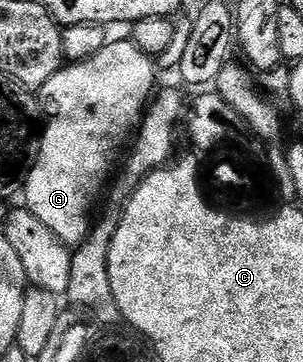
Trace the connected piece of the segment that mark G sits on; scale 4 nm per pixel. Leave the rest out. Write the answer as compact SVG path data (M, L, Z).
M112 39L106 47L102 47L102 51L98 51L98 55L85 61L65 64L38 90L43 112L47 116L49 113L52 118L49 121L47 118L43 126L38 159L30 171L28 182L24 184L22 200L26 208L67 246L80 245L92 228L93 218L88 218L92 213L92 204L95 203L100 188L108 181L108 172L116 161L115 153L123 147L124 140L126 145L133 136L146 112L146 106L157 88L156 73L158 74L157 62L143 53L132 40Z

